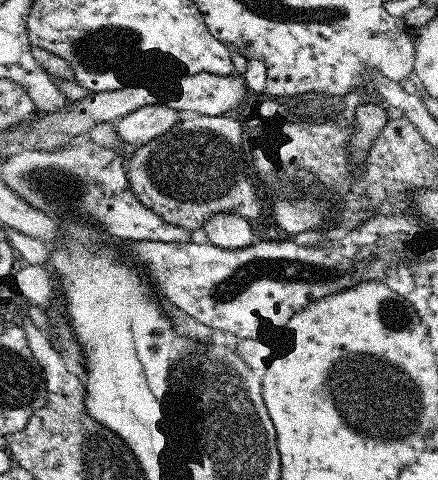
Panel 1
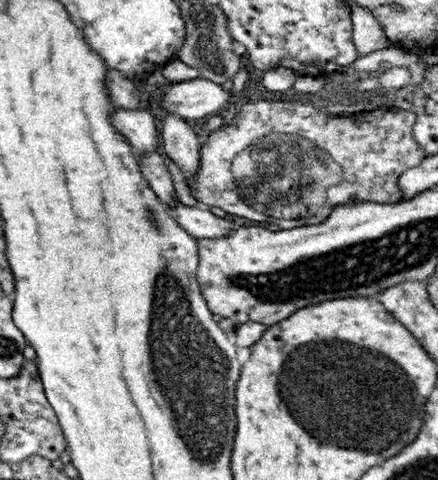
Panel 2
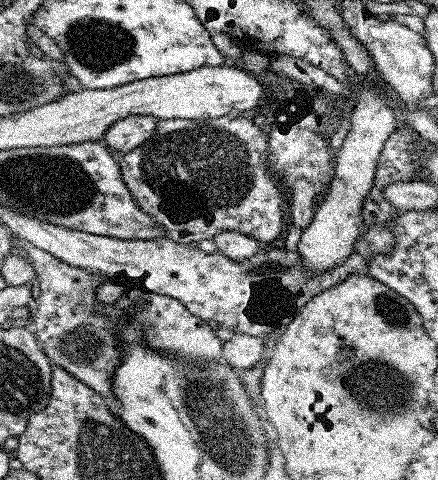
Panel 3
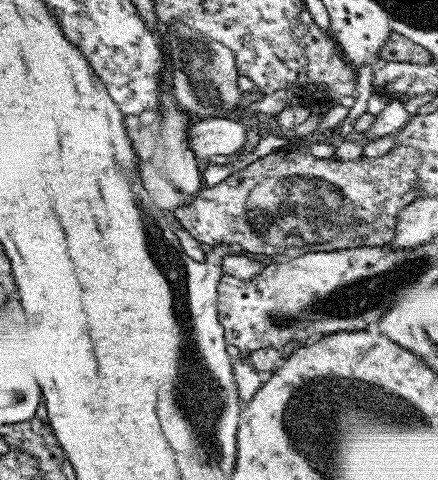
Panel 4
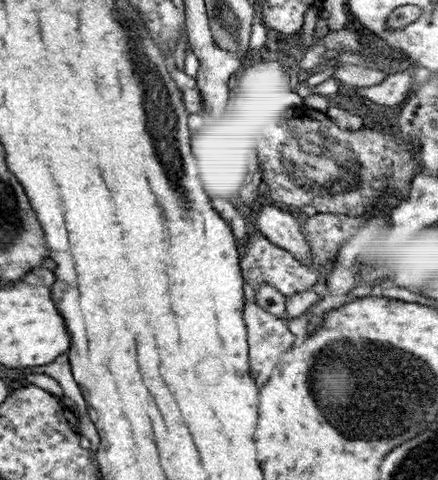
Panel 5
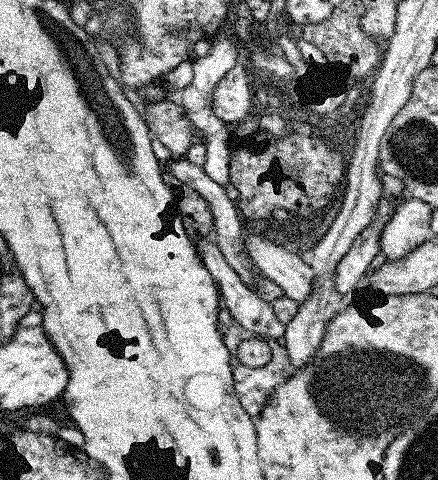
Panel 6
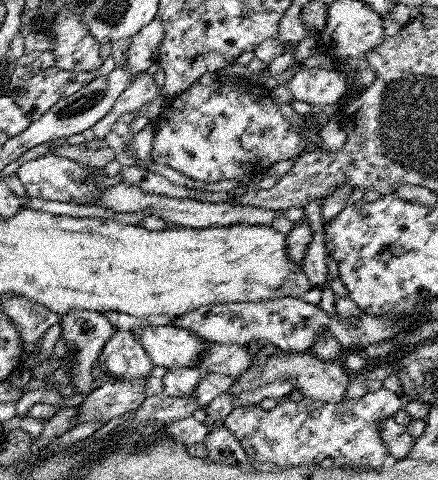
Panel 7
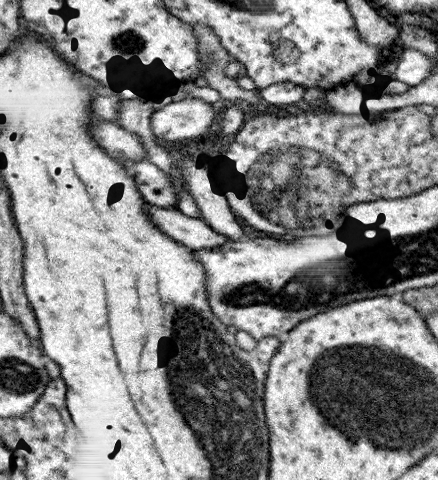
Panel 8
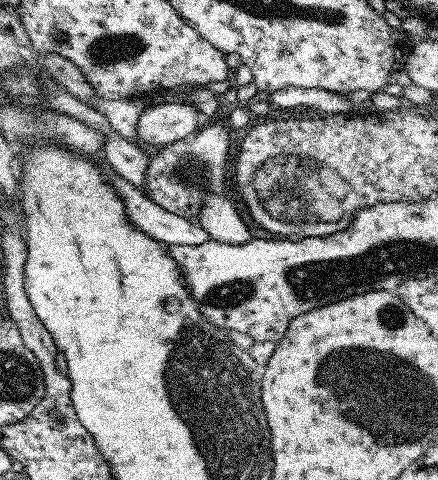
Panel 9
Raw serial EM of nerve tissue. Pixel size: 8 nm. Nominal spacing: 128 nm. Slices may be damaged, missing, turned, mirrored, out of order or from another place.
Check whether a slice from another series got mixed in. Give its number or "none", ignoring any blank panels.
7

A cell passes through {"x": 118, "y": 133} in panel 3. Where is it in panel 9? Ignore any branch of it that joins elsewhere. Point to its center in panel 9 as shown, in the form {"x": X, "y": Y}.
{"x": 162, "y": 124}

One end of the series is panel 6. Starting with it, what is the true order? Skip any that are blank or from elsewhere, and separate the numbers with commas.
6, 5, 4, 2, 8, 9, 1, 3

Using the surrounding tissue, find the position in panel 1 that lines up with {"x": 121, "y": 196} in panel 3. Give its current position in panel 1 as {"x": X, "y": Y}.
{"x": 119, "y": 196}

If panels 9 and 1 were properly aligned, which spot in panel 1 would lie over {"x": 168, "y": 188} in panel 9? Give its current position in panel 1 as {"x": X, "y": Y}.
{"x": 164, "y": 186}

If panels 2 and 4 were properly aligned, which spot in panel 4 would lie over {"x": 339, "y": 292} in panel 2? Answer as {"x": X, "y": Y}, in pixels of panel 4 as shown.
{"x": 346, "y": 324}

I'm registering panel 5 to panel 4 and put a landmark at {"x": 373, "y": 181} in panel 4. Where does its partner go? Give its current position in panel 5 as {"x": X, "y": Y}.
{"x": 391, "y": 143}

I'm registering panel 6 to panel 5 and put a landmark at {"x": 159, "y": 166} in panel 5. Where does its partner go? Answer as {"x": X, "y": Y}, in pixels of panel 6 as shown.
{"x": 124, "y": 193}

